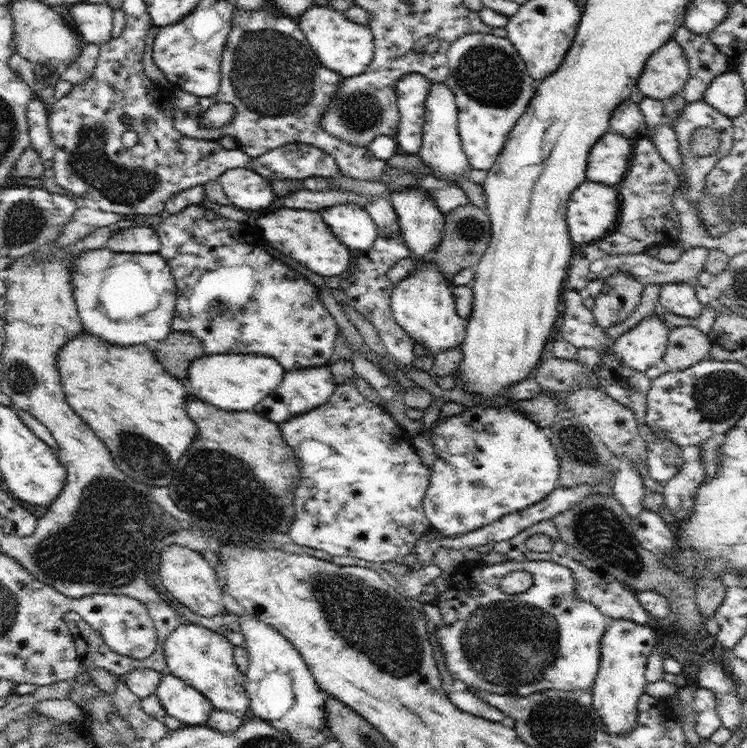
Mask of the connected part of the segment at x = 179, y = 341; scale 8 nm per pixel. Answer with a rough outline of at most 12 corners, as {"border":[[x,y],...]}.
{"border":[[172,331],[156,348],[156,358],[176,378],[205,354],[198,338]]}

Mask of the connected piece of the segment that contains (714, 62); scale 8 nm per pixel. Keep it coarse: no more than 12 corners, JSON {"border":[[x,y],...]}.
{"border":[[679,26],[672,38],[690,69],[683,98],[703,100],[728,58],[707,35]]}

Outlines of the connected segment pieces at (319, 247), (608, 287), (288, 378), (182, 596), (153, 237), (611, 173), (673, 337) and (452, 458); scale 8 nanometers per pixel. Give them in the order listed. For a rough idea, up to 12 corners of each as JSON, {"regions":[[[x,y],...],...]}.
{"regions":[[[320,211],[257,216],[260,236],[316,276],[340,276],[350,249]],[[632,273],[604,279],[593,312],[602,328],[626,320],[644,285]],[[329,366],[286,370],[254,412],[272,422],[334,394]],[[202,554],[160,558],[164,588],[194,614],[224,614],[224,588]],[[123,227],[108,240],[119,253],[158,253],[152,227]],[[610,128],[590,150],[588,180],[618,186],[635,142]],[[694,324],[670,329],[663,357],[668,371],[701,363],[709,334]],[[466,407],[432,427],[423,500],[462,536],[560,487],[522,409]]]}

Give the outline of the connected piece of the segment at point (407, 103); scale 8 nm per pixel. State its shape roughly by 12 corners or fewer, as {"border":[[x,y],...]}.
{"border":[[411,73],[395,89],[400,151],[421,150],[432,82]]}

